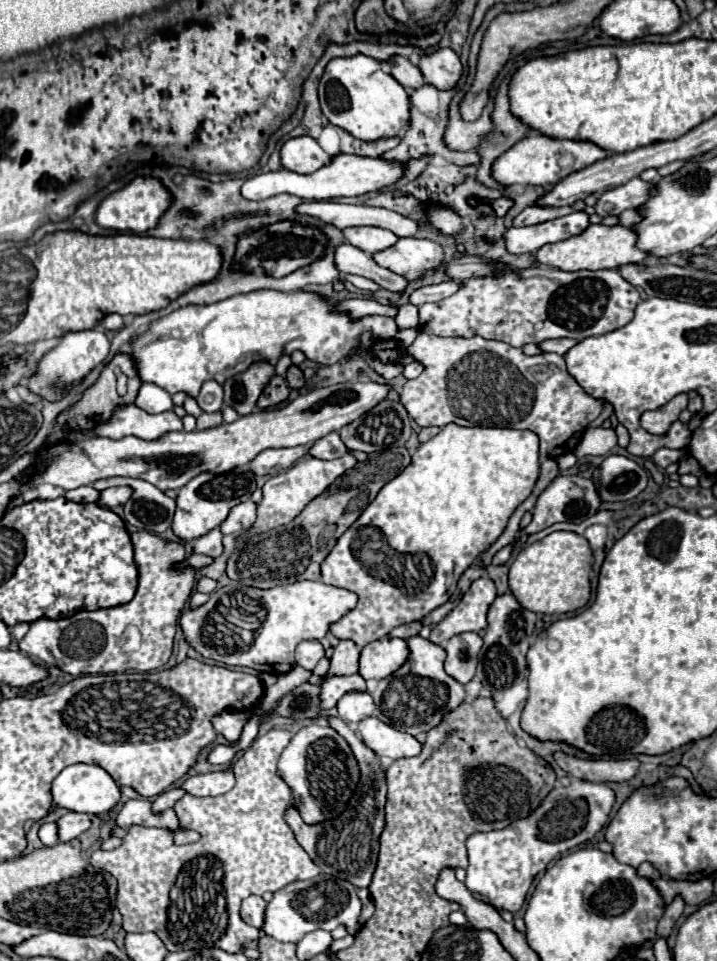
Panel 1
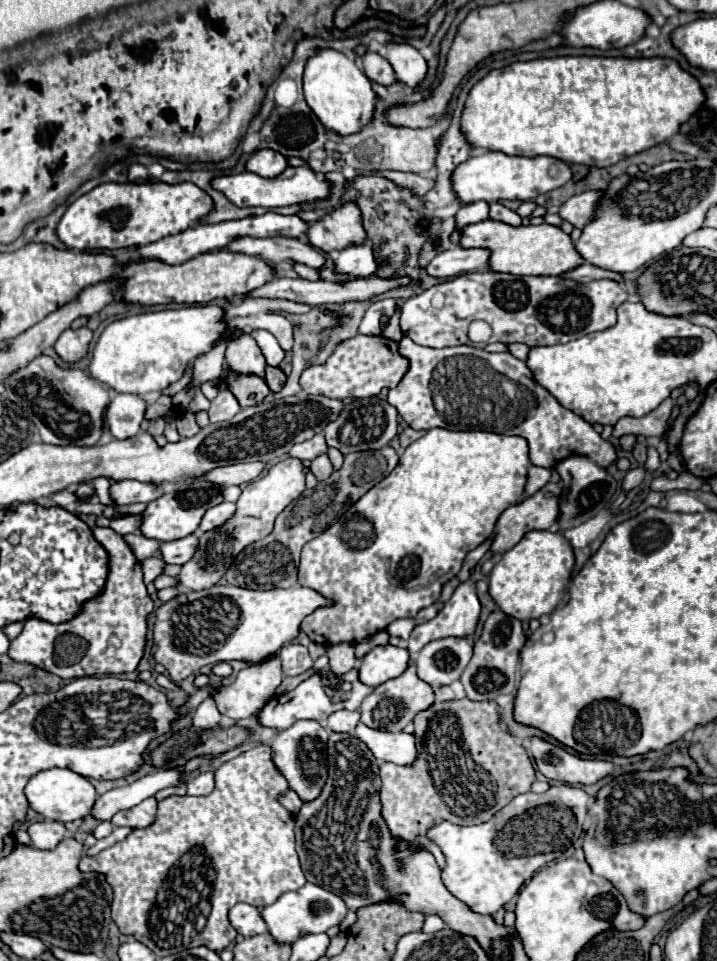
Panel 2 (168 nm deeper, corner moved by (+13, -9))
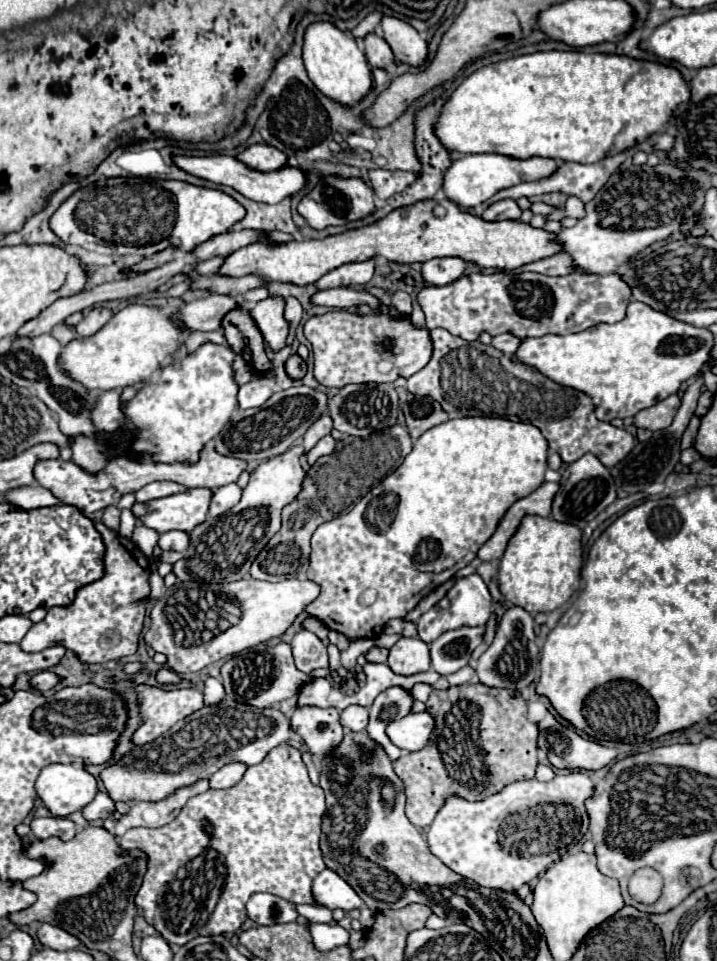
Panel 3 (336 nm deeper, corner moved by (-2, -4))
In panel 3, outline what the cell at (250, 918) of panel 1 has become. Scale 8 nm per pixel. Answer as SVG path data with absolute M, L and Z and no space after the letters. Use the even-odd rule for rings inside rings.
M259 892L249 898L247 916L259 926L271 926L271 924L293 922L299 914L295 912L291 902L283 898L275 898L273 894Z

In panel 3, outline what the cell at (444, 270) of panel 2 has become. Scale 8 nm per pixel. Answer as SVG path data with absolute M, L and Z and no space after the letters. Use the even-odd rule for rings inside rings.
M453 256L453 258L433 258L433 260L423 262L421 274L429 284L445 286L445 284L451 284L457 278L461 278L467 266L469 266L469 262L465 262L463 258L457 258L457 256Z

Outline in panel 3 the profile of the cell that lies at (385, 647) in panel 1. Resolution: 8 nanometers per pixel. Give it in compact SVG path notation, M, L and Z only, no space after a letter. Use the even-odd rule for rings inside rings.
M401 638L389 650L387 666L403 676L425 672L429 670L429 646L419 638Z

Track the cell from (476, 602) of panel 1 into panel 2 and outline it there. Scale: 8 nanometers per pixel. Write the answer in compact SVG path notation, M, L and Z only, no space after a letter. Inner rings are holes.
M468 579L454 589L450 601L438 611L434 619L424 621L412 629L408 639L408 651L418 653L424 645L428 645L434 639L474 635L478 617L480 601L476 597L474 581Z

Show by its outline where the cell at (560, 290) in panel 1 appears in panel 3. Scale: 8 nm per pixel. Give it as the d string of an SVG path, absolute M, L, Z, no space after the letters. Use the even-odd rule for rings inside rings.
M493 272L493 274L467 274L459 280L445 284L445 286L425 286L417 302L421 310L425 312L427 328L443 328L453 336L459 336L467 342L479 340L481 332L487 332L491 336L511 332L519 338L533 338L533 336L545 336L545 334L569 334L569 332L581 332L597 324L613 324L625 318L625 308L631 302L631 286L617 274L567 274L559 278L543 276L537 272Z

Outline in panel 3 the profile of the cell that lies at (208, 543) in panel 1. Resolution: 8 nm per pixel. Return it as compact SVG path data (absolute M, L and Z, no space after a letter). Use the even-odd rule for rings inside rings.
M171 530L159 536L159 546L161 550L177 550L177 552L185 552L189 546L189 534L187 532L179 532L179 530Z

